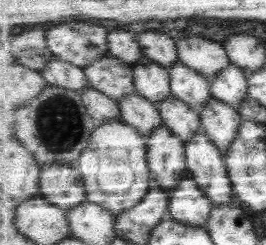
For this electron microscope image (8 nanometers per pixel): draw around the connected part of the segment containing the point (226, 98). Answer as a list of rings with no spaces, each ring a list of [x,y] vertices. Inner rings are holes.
[[[232,62],[213,83],[213,97],[241,109],[246,97],[249,97],[249,75]]]

